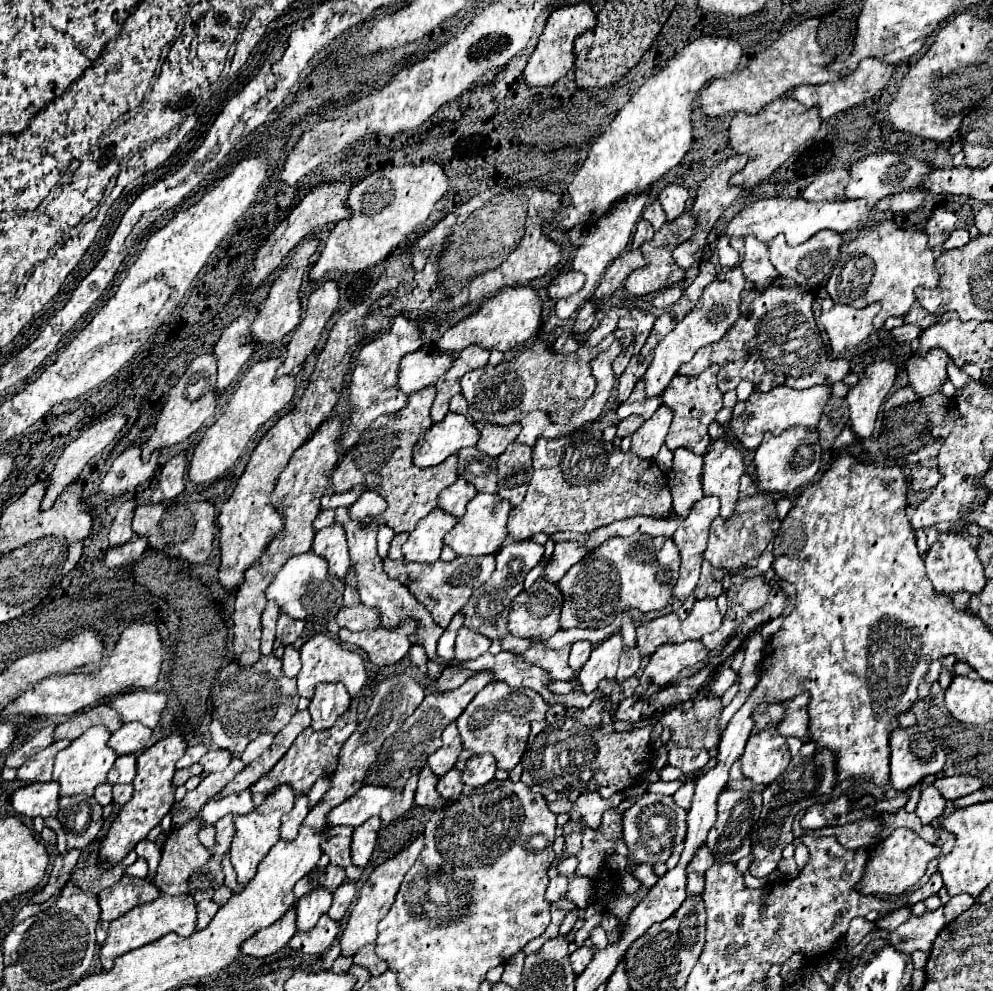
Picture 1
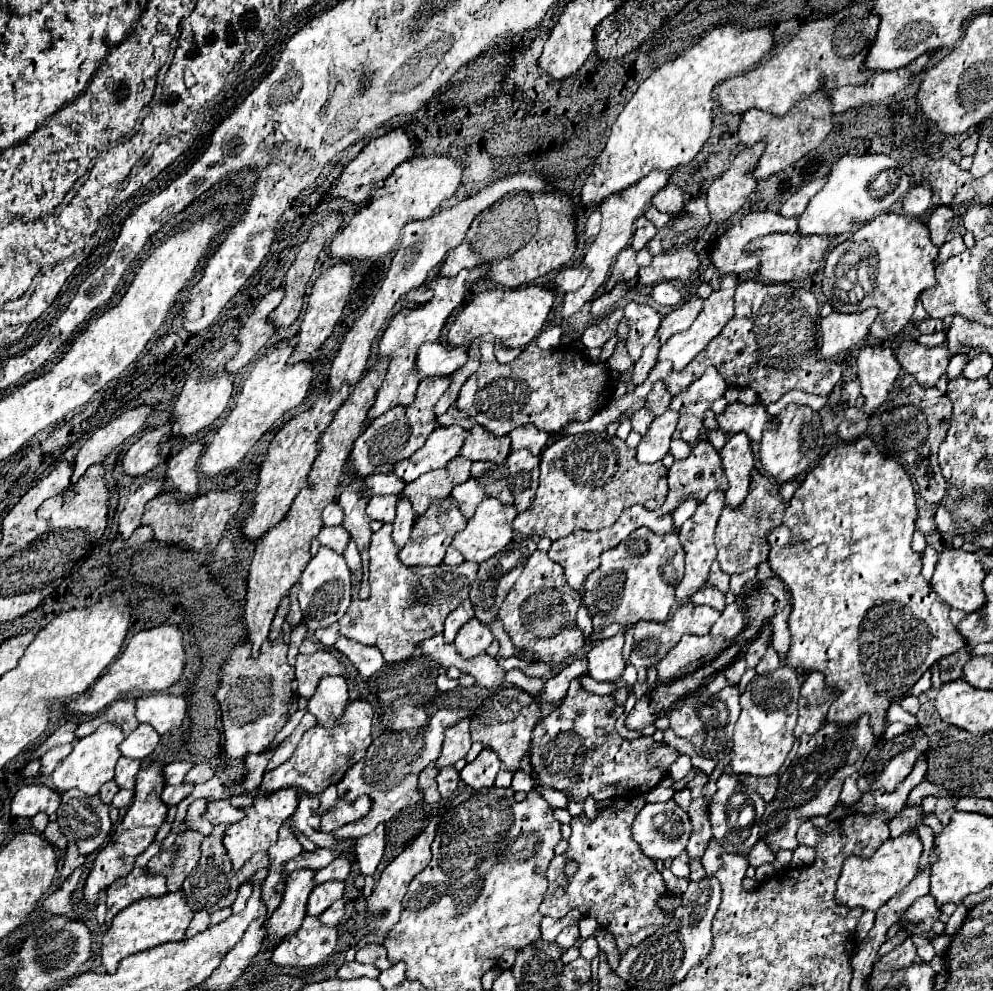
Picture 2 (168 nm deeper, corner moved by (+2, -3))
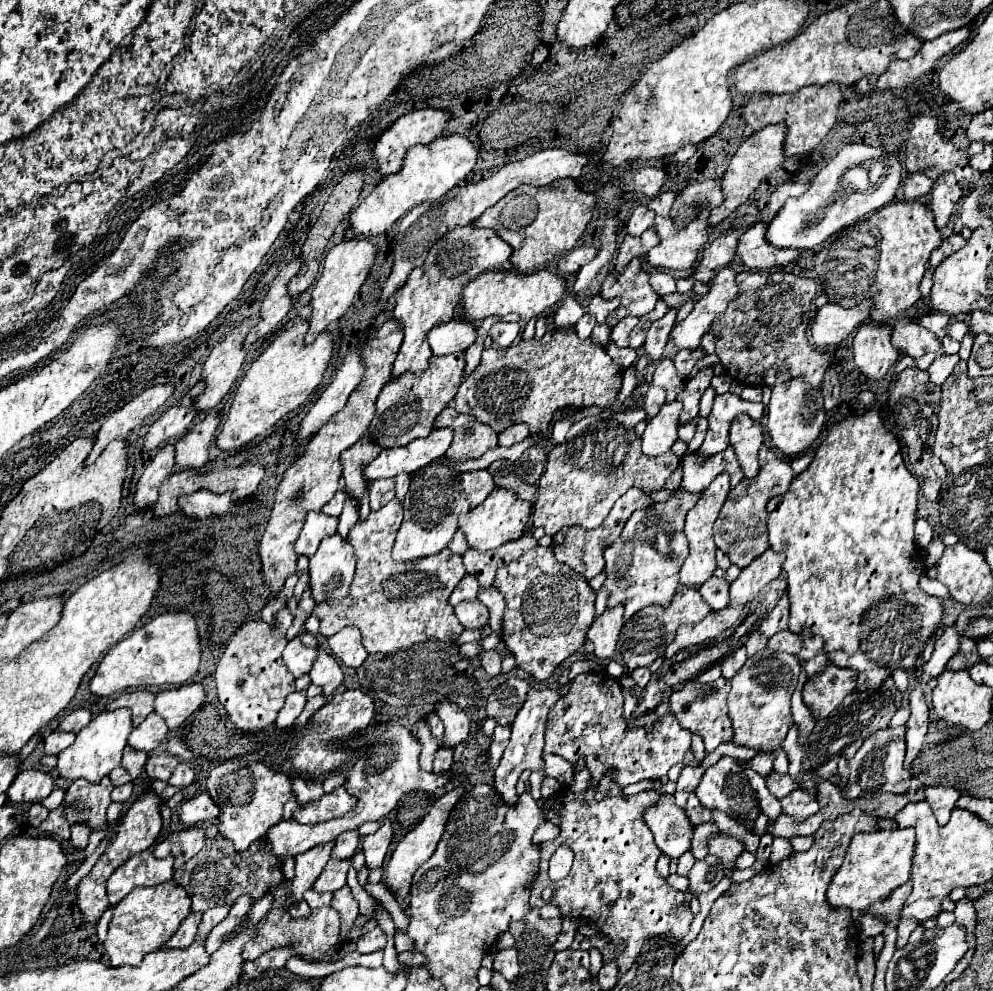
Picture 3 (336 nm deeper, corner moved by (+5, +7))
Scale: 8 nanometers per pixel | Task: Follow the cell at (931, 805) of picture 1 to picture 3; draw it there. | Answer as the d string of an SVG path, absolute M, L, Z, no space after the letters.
M929 787L929 789L925 789L925 801L931 805L931 809L937 817L937 823L941 827L949 821L951 811L955 809L955 803L959 797L961 797L961 793L953 787Z

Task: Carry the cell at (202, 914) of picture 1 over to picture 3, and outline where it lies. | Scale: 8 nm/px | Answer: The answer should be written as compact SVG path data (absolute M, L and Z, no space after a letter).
M191 913L179 927L179 931L173 935L173 939L167 943L167 949L185 949L195 941L197 927L201 923L201 913Z

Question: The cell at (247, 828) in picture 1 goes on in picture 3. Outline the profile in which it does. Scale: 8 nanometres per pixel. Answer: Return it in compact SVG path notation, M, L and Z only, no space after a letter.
M229 759L213 767L205 775L205 791L221 809L219 833L235 843L235 851L245 851L251 843L263 839L263 835L283 819L283 805L293 797L291 779L255 759Z

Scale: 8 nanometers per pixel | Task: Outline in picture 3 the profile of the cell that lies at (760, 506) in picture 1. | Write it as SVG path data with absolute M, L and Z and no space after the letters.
M777 457L765 463L757 477L743 479L735 489L731 489L717 521L713 527L713 539L717 547L729 555L731 563L737 567L747 567L755 557L759 557L767 547L767 511L765 505L771 497L783 495L789 489L789 483L793 481L795 471L791 469L791 463L787 457Z

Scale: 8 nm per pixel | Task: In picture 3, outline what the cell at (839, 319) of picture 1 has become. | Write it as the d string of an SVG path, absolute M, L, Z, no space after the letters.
M867 299L867 303L861 303L851 309L845 309L837 303L827 303L827 305L819 307L819 311L815 315L815 323L811 327L815 345L827 347L827 345L841 343L861 323L865 323L869 319L869 311L871 311L869 299Z

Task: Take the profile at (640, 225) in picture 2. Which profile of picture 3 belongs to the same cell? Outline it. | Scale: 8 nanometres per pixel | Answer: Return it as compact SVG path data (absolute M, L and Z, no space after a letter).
M639 205L629 221L627 221L627 231L633 235L633 237L639 237L645 229L653 227L653 219L655 219L655 213L651 209L647 209L647 205Z

